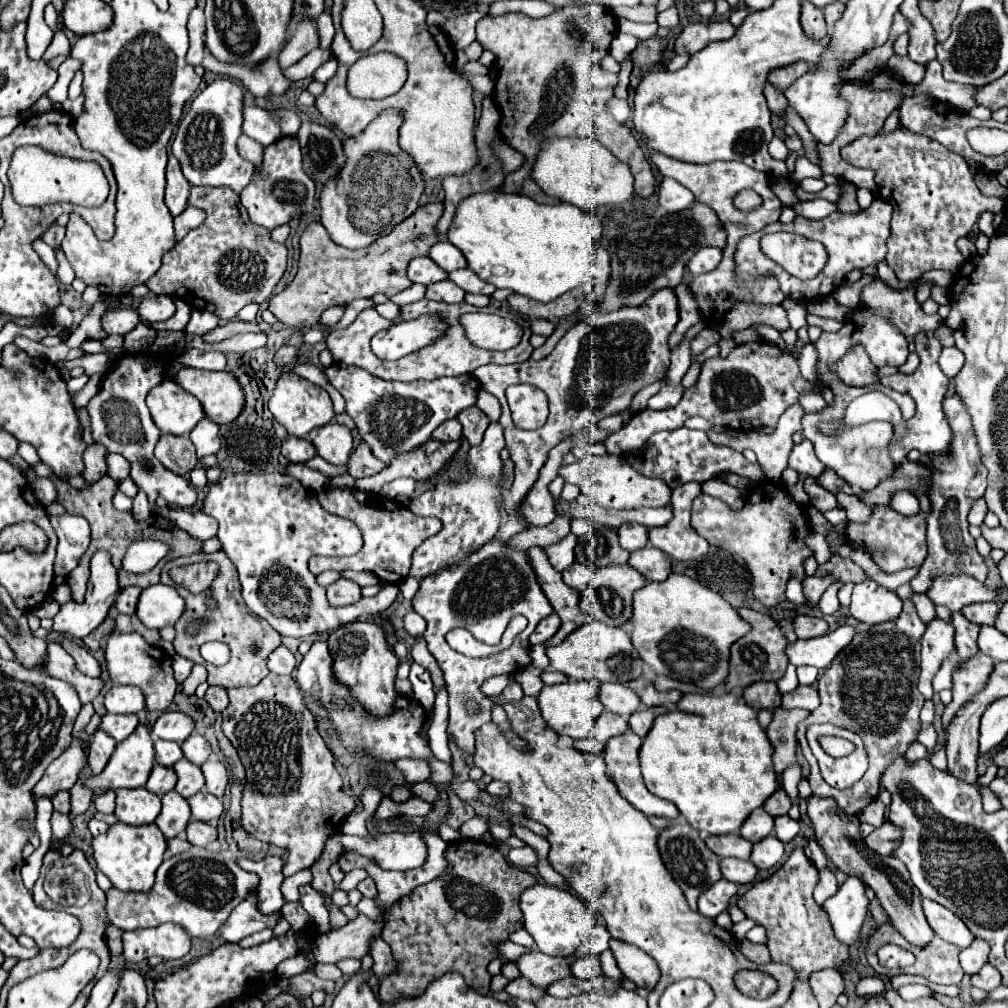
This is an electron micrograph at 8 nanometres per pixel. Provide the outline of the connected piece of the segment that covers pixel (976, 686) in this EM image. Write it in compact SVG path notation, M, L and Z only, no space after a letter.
M978 652L974 658L968 658L966 662L962 662L958 666L958 670L952 674L954 700L946 706L946 710L942 714L944 726L950 724L950 720L954 718L954 714L958 710L958 706L962 706L968 700L972 700L974 694L980 692L986 686L992 666L994 666L994 662L982 652Z

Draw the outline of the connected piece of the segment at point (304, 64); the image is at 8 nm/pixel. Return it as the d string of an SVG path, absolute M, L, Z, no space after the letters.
M316 48L312 50L310 54L306 54L306 58L294 66L290 66L286 72L288 78L292 80L302 80L302 78L310 78L314 74L314 70L318 70L320 64L324 64L326 60L330 60L332 52L330 50L322 50L322 48Z

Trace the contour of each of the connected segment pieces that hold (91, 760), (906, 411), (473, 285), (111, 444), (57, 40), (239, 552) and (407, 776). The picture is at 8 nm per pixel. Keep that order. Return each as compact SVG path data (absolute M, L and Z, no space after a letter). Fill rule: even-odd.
M98 730L94 734L92 744L90 744L90 754L88 754L88 764L90 764L92 774L100 774L104 770L104 766L108 764L110 756L114 752L114 746L116 746L116 742L104 730Z
M876 386L876 390L888 394L892 400L896 400L896 404L898 404L900 410L902 410L902 420L910 420L910 418L914 416L914 400L912 400L910 396L900 394L900 392L892 390L892 388L878 388L878 386Z
M462 268L462 270L454 270L448 274L448 278L452 282L456 282L464 292L470 292L470 294L492 294L496 290L494 284L490 282L484 282L480 280L470 268Z
M126 352L118 358L119 360L115 360L118 362L106 372L100 392L86 406L92 418L94 440L102 442L110 452L122 454L130 462L132 466L130 476L134 478L136 486L148 494L150 504L154 504L158 496L162 496L168 504L176 504L176 506L196 504L198 490L182 476L166 470L154 456L154 448L162 432L154 424L144 398L154 386L158 386L164 380L162 356L158 354L154 356L150 352L134 352L134 354ZM148 364L150 368L146 368Z
M54 32L54 38L52 38L50 46L46 48L42 60L48 62L48 60L52 60L52 58L58 56L58 54L64 54L64 56L70 54L70 42L68 42L68 38L66 38L64 32Z
M260 472L260 474L228 474L228 476L224 476L222 480L218 480L218 482L210 488L210 492L208 492L206 498L204 498L202 512L218 520L218 534L216 534L216 536L218 536L220 542L222 542L222 550L228 554L228 558L234 562L234 566L236 566L236 570L238 570L238 574L240 574L242 598L244 598L246 606L248 606L254 614L258 614L260 618L268 620L268 624L270 624L274 630L278 630L282 636L306 638L306 636L310 636L310 634L322 634L322 632L338 630L340 626L350 624L350 622L360 620L360 618L374 618L376 614L384 612L384 610L396 600L396 596L398 596L398 592L400 592L396 584L386 584L386 586L382 586L382 590L380 590L376 596L372 596L372 598L362 598L362 600L356 602L356 604L350 604L350 606L344 606L344 608L342 608L342 606L340 606L340 608L334 608L334 606L328 604L328 600L326 600L326 590L324 590L322 586L318 586L314 574L308 570L308 560L310 560L312 556L352 556L352 554L356 554L356 552L362 548L362 532L358 530L358 526L356 526L354 522L344 520L344 518L340 518L340 516L336 516L336 514L326 512L326 510L318 504L318 500L314 498L314 492L306 490L296 478L292 478L292 476L288 476L288 474L268 474L268 472Z
M406 758L406 760L398 760L394 764L402 774L404 774L404 780L408 784L416 784L416 782L424 782L428 780L430 776L430 768L424 760L412 760L412 758Z

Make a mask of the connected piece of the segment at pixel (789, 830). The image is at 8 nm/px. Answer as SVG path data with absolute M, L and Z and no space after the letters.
M778 816L778 818L774 818L774 834L784 844L790 842L798 834L798 830L800 830L800 824L794 822L790 816Z

